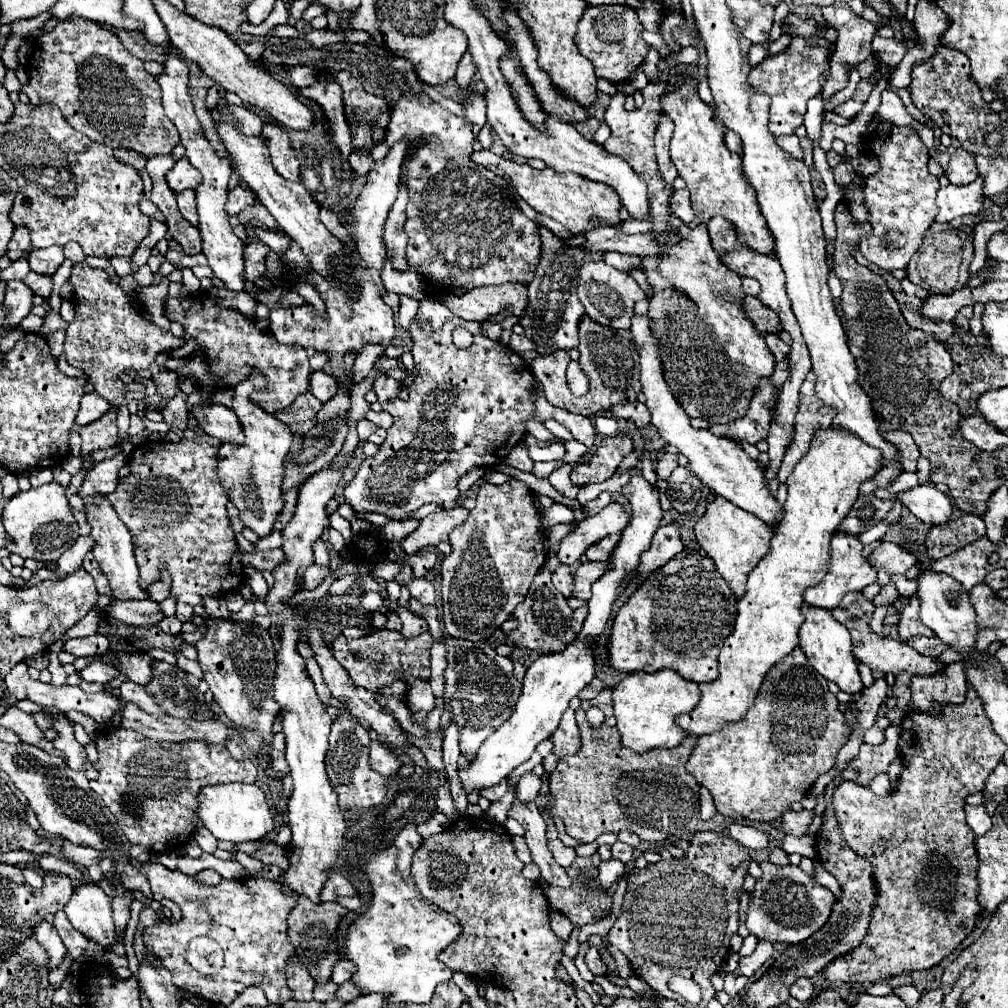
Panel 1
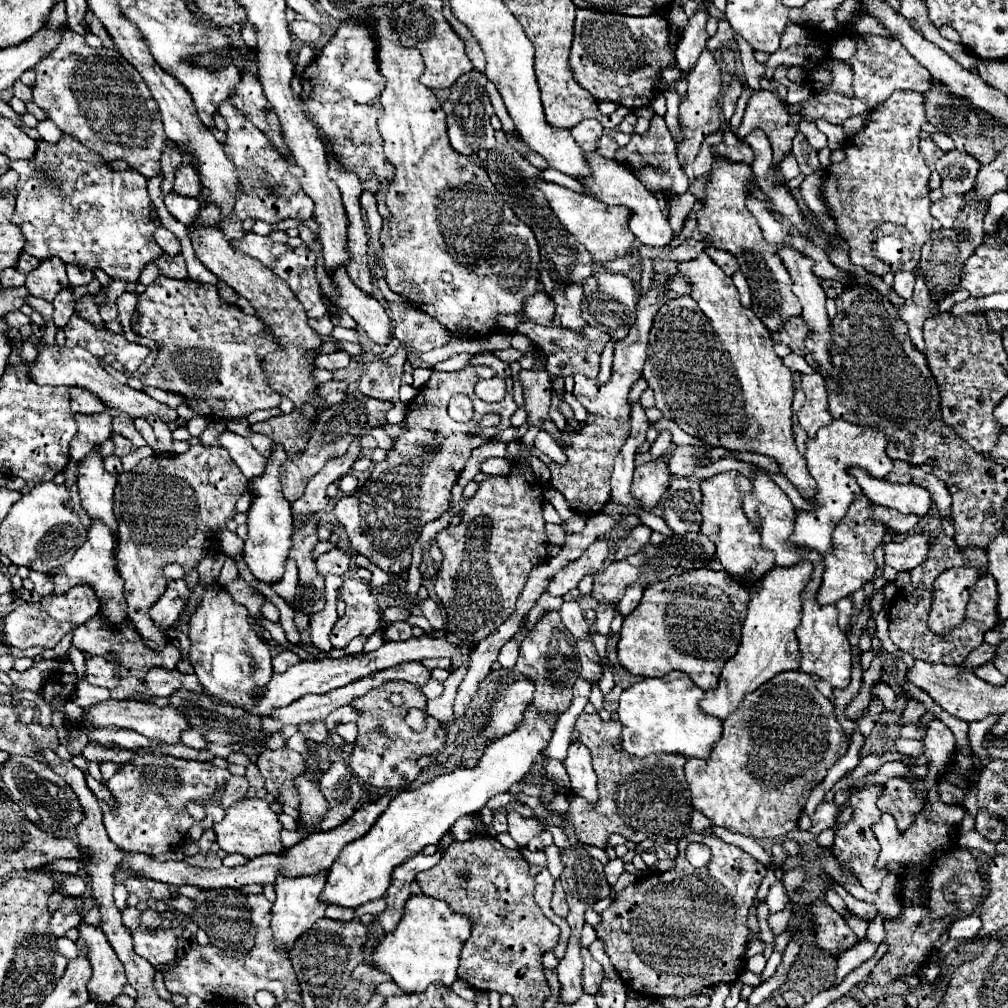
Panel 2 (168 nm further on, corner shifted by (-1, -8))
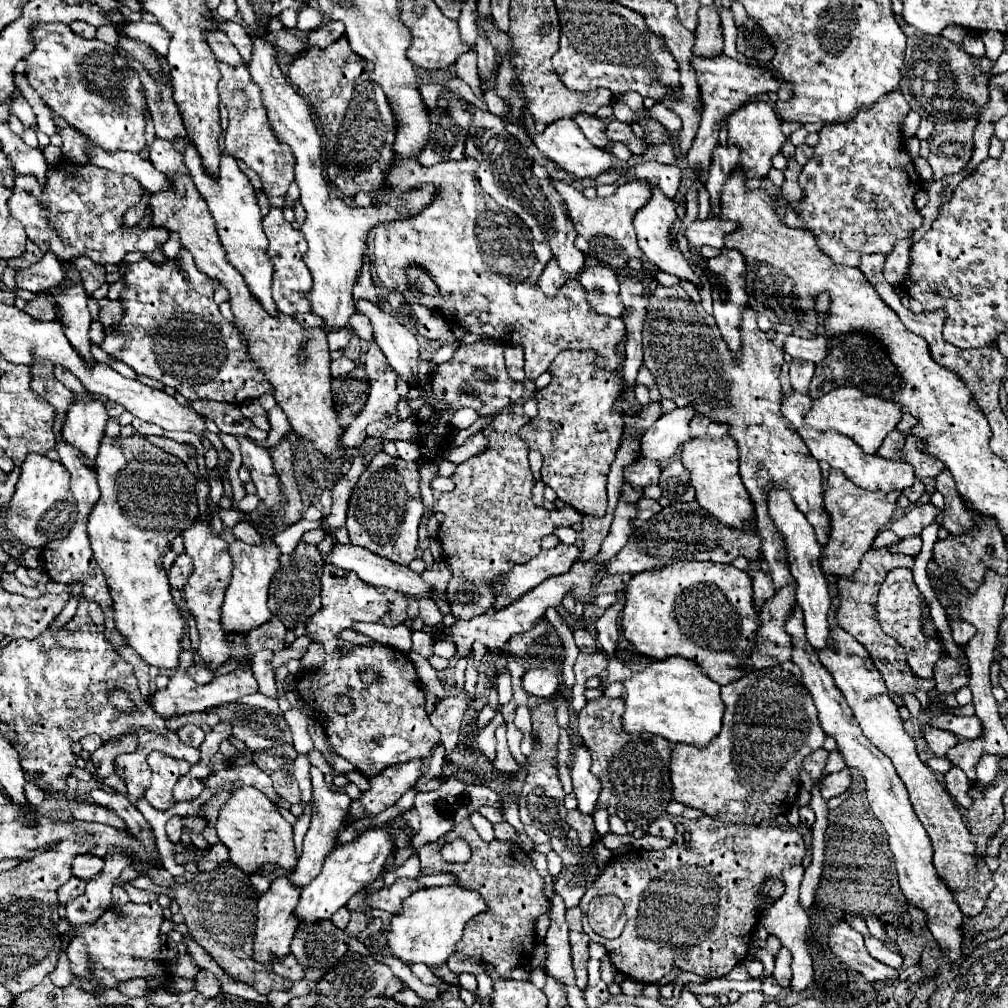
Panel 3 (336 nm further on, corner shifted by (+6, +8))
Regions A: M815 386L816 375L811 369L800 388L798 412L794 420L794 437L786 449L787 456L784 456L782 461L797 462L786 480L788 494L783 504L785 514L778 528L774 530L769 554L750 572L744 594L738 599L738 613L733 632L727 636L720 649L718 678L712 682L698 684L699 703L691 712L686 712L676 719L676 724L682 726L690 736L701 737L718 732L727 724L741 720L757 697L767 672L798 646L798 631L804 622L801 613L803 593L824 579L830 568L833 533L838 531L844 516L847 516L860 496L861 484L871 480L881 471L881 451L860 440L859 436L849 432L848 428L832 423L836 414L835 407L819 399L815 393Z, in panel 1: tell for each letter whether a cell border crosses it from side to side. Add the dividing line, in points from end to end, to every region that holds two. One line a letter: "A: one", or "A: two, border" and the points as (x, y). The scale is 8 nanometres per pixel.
A: two, border (832, 423), (825, 427), (820, 427), (813, 434), (807, 450), (797, 462)

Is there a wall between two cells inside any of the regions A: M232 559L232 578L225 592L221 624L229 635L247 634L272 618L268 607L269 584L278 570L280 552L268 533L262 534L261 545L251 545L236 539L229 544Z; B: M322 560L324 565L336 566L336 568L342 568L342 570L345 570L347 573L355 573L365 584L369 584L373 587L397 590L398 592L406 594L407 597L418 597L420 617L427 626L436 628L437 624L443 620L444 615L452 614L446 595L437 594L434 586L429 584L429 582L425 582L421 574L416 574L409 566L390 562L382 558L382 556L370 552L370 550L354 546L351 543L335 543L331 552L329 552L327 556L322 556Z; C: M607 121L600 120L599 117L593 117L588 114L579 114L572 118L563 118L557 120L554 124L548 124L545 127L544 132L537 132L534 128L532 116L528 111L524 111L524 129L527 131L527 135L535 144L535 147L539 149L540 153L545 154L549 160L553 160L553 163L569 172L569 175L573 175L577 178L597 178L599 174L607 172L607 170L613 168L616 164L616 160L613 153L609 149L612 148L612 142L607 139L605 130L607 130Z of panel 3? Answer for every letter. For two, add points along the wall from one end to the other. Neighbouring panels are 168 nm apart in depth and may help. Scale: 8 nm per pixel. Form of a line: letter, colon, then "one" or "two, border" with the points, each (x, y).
A: one
B: two, border (419, 598), (430, 597), (443, 615)
C: two, border (574, 118), (576, 125), (590, 141), (598, 147), (608, 150)

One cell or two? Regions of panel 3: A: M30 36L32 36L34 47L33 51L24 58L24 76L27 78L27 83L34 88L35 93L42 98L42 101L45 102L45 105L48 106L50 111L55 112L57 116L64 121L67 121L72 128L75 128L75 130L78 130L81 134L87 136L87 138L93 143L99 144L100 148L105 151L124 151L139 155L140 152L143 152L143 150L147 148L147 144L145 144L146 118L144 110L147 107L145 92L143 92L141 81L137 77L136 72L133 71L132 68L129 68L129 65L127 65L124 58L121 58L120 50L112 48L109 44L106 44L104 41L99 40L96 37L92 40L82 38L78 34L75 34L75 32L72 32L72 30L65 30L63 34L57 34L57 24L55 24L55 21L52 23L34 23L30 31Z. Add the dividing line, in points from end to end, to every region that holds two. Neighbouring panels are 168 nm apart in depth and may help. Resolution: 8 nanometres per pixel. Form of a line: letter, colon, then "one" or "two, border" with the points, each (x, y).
A: one

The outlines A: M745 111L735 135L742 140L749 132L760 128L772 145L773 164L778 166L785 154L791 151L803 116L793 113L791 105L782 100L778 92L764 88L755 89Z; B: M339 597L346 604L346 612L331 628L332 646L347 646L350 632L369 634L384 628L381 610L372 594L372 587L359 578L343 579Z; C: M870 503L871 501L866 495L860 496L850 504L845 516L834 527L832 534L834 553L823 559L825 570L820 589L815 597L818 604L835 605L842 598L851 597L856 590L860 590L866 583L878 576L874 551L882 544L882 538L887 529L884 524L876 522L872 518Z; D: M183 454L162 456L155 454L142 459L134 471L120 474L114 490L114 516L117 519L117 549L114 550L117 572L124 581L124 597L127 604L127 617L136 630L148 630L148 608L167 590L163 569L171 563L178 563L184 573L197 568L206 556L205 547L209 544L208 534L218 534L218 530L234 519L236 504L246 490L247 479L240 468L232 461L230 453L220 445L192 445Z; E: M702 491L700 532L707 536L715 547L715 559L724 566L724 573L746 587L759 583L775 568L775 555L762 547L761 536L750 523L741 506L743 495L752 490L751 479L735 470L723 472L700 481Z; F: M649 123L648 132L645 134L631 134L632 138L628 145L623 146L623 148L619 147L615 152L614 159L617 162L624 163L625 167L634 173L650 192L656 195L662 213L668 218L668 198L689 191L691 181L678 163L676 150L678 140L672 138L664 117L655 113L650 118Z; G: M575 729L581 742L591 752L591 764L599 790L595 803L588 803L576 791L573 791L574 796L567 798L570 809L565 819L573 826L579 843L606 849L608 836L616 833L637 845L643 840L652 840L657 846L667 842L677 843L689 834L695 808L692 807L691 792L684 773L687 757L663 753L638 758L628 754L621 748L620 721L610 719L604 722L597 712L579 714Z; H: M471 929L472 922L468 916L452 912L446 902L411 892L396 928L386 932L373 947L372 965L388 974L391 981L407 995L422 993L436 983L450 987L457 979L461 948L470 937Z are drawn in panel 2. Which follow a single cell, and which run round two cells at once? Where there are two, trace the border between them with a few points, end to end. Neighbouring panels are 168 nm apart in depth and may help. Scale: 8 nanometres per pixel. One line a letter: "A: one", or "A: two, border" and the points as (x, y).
A: one
B: one
C: one
D: one
E: one
F: one
G: one
H: one

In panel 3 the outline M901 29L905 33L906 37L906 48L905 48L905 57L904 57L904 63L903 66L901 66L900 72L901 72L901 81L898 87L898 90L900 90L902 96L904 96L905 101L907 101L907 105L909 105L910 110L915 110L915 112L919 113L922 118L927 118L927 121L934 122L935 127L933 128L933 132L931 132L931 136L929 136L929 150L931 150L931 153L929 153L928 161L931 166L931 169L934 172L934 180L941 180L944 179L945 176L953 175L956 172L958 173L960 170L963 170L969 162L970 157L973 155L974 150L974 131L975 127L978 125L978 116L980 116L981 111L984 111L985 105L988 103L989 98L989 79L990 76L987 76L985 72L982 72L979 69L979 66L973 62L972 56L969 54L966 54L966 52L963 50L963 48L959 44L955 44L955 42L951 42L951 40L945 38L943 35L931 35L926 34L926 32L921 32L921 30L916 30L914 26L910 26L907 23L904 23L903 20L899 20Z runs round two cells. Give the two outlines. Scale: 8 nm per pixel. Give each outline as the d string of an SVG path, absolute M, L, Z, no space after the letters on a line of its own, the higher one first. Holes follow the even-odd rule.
M899 20L905 33L906 48L898 87L910 110L934 124L978 119L989 98L989 79L973 62L972 56L943 35L931 35Z
M965 119L965 120L957 120L951 122L944 122L936 124L933 128L933 132L931 132L931 136L929 136L929 153L928 161L931 166L931 169L934 172L934 180L944 179L945 176L953 175L956 172L958 173L960 170L963 170L969 162L970 157L973 155L974 150L974 131L975 127L978 125L978 119Z

